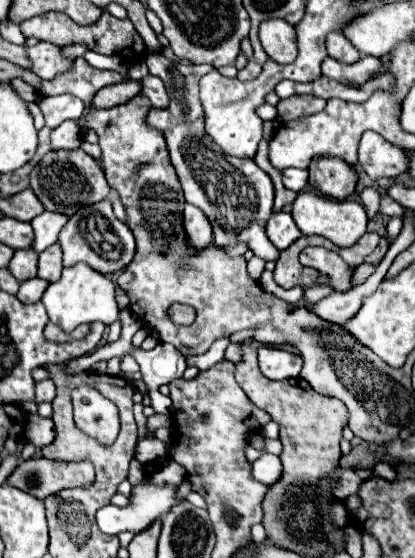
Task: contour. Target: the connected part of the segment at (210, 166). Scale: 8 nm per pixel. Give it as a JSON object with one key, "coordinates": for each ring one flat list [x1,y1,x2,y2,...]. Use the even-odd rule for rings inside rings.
{"coordinates":[[160,54,160,80,168,90,170,104,168,108,150,108,146,114,146,124,164,134,184,198,186,202,198,206,212,222,214,244,228,246,246,242,256,256,276,260,280,250,266,236,266,222,274,204,274,186,270,176,252,158,224,154,224,150,220,150,220,146,206,134,204,108,198,98,198,80,210,70,212,66,208,64,174,62]]}

